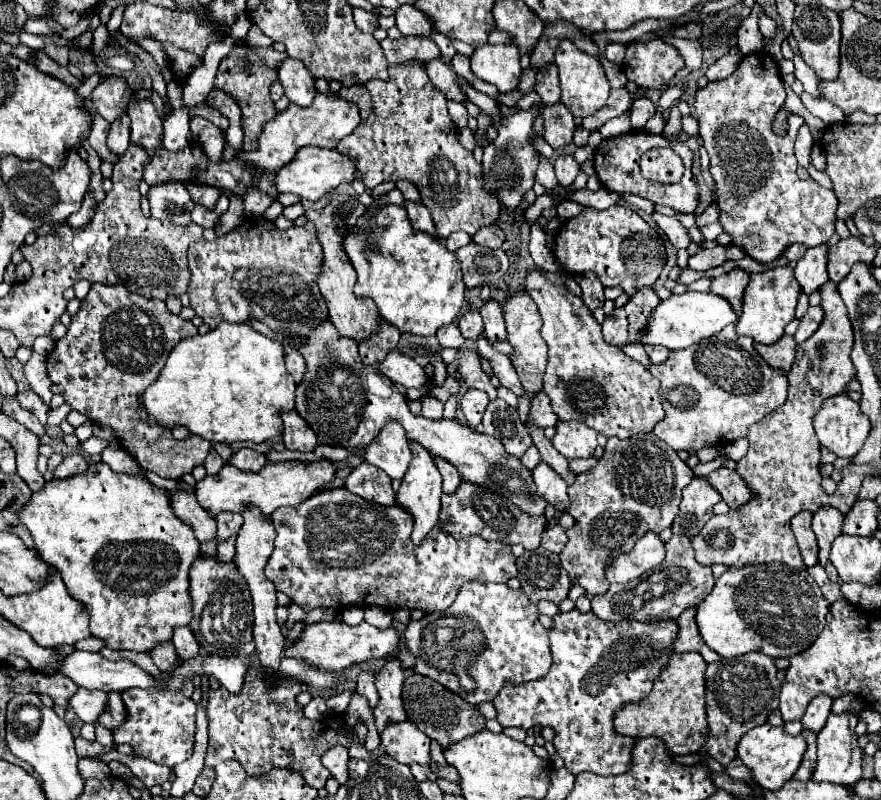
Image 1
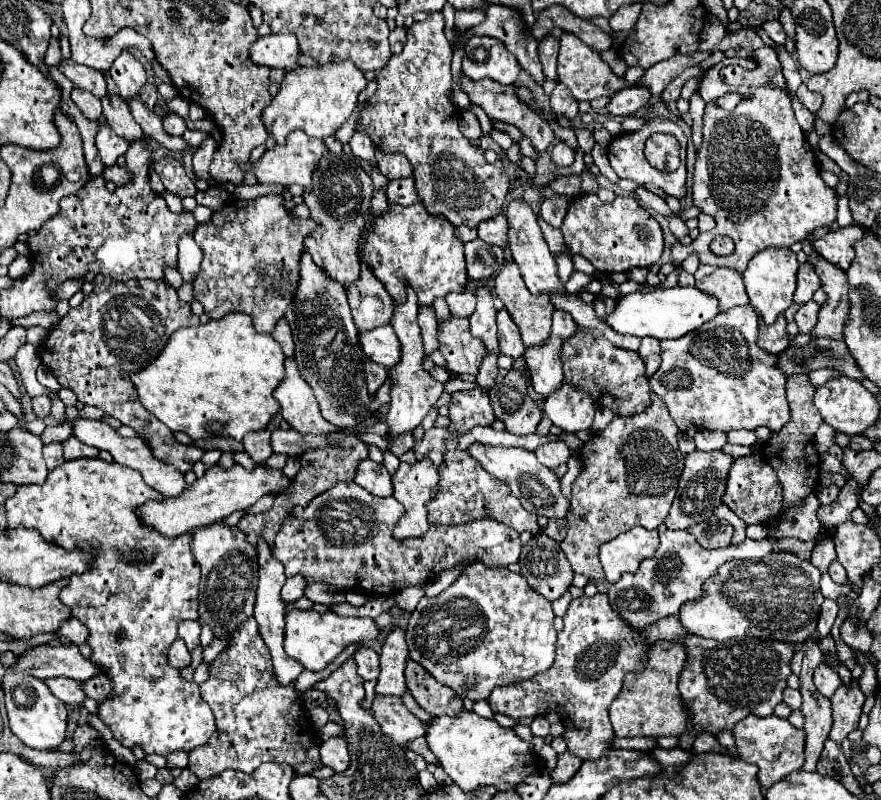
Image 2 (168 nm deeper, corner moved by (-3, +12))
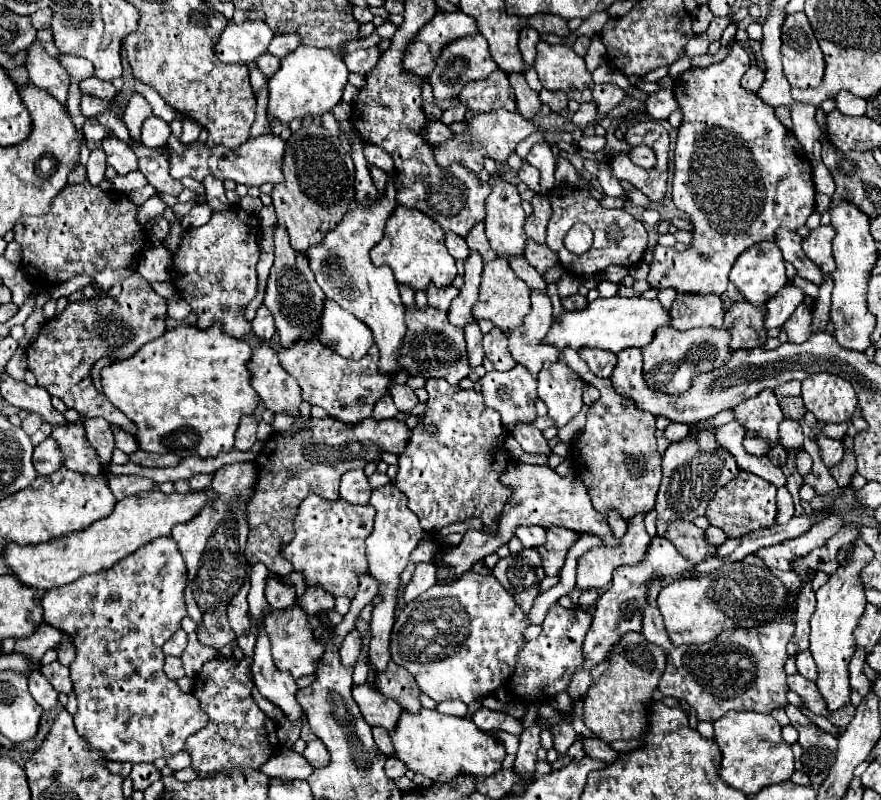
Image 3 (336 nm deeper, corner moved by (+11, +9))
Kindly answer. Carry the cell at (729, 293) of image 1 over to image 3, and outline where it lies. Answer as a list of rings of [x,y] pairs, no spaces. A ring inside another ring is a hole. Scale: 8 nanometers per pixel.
[[[677,295],[669,319],[677,331],[695,327],[723,327],[723,299],[719,295]]]

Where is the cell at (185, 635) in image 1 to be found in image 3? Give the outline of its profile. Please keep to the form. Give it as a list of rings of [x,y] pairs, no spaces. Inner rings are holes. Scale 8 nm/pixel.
[[[179,629],[165,645],[163,645],[163,653],[165,655],[173,655],[173,657],[181,657],[183,651],[187,647],[187,633],[183,629]]]

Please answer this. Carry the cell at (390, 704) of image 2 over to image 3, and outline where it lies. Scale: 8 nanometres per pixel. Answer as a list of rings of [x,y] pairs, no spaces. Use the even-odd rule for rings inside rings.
[[[367,683],[353,687],[353,699],[371,727],[383,727],[391,731],[397,723],[397,715],[401,715],[401,705],[397,701],[381,695]]]

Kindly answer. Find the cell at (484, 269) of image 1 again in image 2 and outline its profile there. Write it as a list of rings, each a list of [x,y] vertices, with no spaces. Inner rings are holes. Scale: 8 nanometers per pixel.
[[[475,238],[465,244],[465,260],[469,280],[487,280],[505,266],[505,250]]]

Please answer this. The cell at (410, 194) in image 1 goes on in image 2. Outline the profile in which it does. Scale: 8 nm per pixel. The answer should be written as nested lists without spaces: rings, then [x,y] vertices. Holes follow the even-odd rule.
[[[377,152],[377,162],[379,162],[379,172],[385,174],[389,180],[393,178],[413,178],[413,168],[405,156],[379,156]]]

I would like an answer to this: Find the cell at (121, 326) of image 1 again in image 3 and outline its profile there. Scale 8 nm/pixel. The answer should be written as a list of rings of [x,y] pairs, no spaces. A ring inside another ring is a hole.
[[[133,273],[123,281],[123,291],[117,297],[97,297],[69,303],[63,313],[55,319],[49,319],[43,325],[43,333],[37,337],[33,345],[29,345],[27,359],[29,371],[35,375],[37,385],[45,387],[49,395],[59,397],[67,407],[75,409],[83,417],[103,417],[113,425],[119,425],[125,431],[133,431],[133,423],[121,415],[105,395],[97,393],[91,383],[91,365],[101,357],[111,357],[121,361],[131,357],[145,343],[161,337],[167,319],[165,299],[159,297],[139,273]]]

